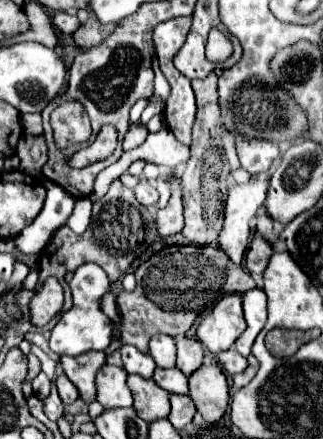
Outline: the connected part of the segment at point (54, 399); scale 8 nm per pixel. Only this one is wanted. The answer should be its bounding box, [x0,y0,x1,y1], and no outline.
[43,384,63,422]

